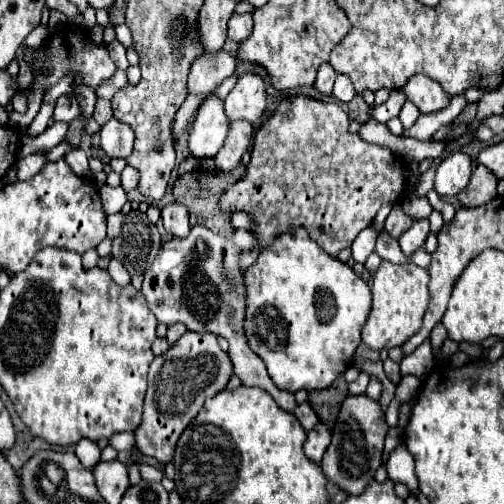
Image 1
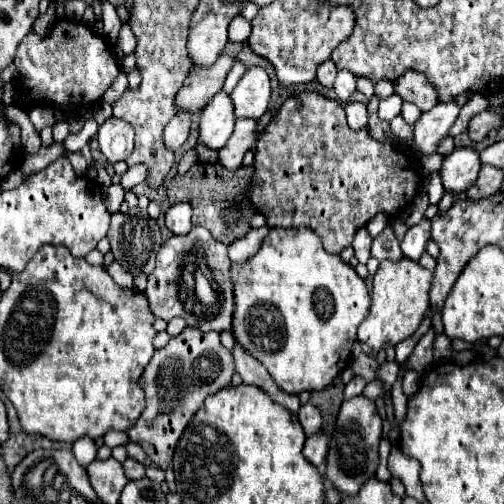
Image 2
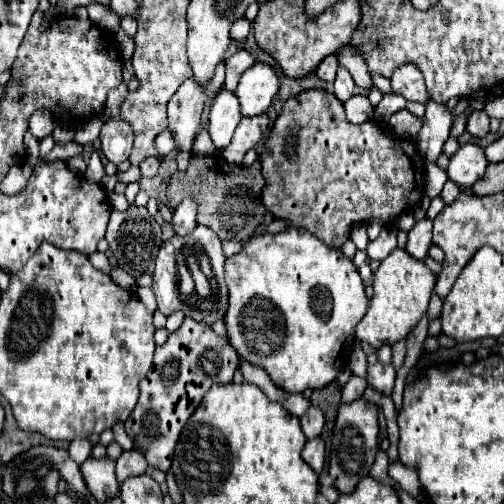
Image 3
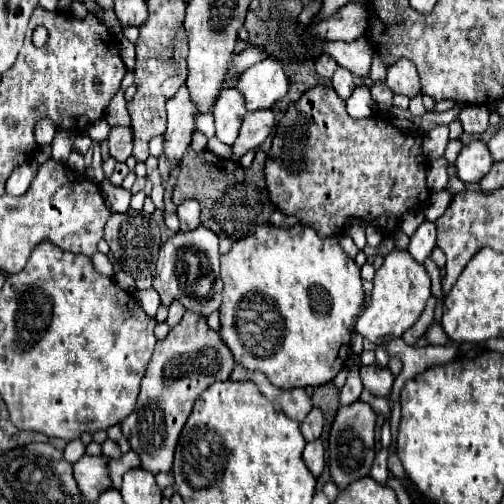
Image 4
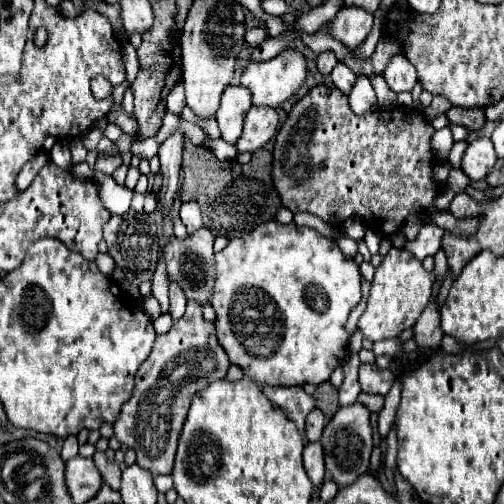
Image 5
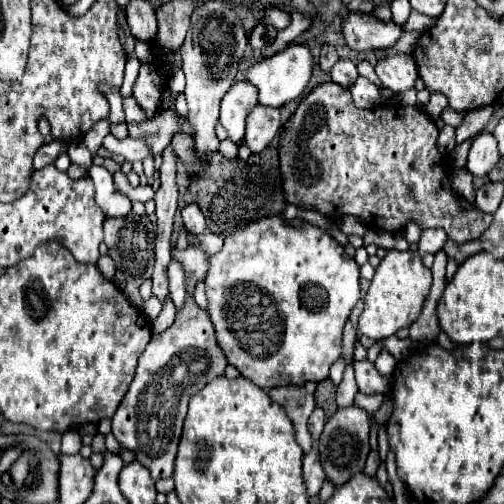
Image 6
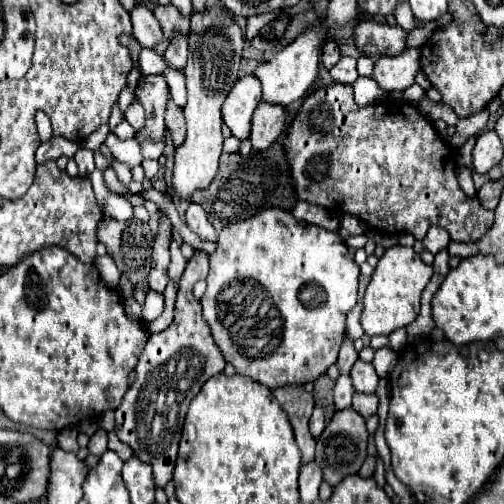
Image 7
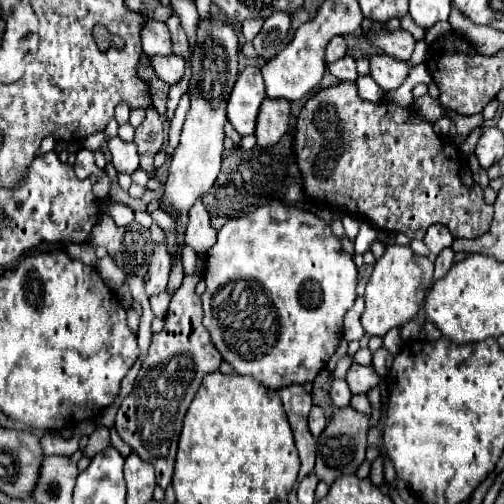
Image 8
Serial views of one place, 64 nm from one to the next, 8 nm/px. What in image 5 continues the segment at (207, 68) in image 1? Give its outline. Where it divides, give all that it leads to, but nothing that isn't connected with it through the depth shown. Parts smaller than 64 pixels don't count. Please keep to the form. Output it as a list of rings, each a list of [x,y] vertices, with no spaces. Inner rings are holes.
[[[176,84],[174,90],[168,94],[166,98],[166,104],[168,104],[168,112],[180,116],[182,114],[182,108],[186,106],[186,100],[184,100],[184,84]],[[174,130],[170,138],[166,138],[160,146],[158,158],[164,174],[164,184],[160,190],[158,204],[170,208],[176,192],[178,192],[178,174],[180,174],[180,162],[182,162],[182,150],[184,150],[184,134],[182,130]]]

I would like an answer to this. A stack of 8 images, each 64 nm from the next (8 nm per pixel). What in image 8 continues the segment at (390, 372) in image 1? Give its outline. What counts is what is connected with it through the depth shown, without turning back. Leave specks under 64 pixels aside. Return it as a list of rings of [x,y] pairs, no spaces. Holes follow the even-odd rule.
[[[352,364],[346,376],[346,382],[352,390],[352,394],[366,394],[374,386],[378,386],[378,374],[374,372],[372,366],[362,366],[362,364]]]

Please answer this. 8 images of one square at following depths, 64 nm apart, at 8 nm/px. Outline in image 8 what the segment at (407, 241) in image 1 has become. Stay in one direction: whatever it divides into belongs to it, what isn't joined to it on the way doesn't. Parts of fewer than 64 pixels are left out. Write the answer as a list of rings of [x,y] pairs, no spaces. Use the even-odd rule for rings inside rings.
[[[440,224],[428,228],[426,236],[424,236],[424,244],[430,248],[432,256],[438,256],[444,248],[448,248],[452,244],[452,234],[448,232],[448,228],[442,228]]]

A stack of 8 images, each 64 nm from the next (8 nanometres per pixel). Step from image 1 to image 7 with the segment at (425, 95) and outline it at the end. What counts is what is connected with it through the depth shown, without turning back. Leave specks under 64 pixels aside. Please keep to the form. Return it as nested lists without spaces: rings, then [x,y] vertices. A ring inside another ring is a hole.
[[[412,48],[400,56],[380,56],[374,64],[374,80],[382,90],[406,90],[414,84],[414,78],[420,70],[420,52]]]

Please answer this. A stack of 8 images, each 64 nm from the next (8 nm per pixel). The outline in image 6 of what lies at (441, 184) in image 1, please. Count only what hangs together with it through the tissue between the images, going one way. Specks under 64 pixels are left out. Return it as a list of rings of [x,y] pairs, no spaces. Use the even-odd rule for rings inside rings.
[[[482,132],[474,138],[474,142],[470,146],[466,170],[472,176],[486,176],[490,172],[490,168],[496,166],[498,160],[500,160],[500,154],[498,154],[496,138],[488,132]]]

